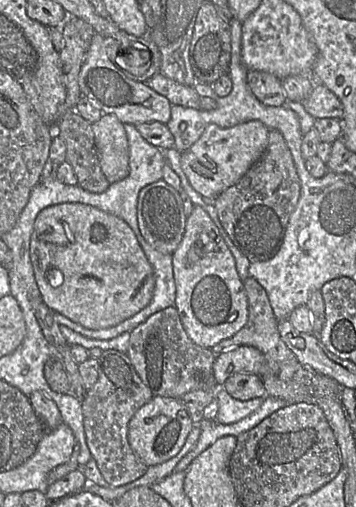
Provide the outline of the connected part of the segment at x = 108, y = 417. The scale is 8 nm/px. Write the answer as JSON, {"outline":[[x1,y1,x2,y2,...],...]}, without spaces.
{"outline":[[103,351,98,358,99,374,94,386,81,400,86,442,107,487,131,483,145,474,148,466,132,450,128,425,135,412,149,402,154,394,143,383,126,352]]}

